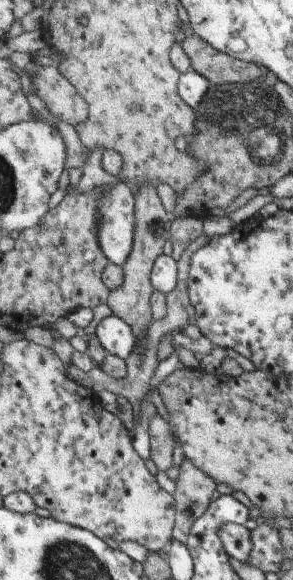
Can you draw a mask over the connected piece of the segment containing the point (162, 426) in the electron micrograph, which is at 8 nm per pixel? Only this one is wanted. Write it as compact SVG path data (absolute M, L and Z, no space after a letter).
M156 413L150 418L148 432L151 442L151 458L158 468L168 470L174 464L175 436L169 423Z

